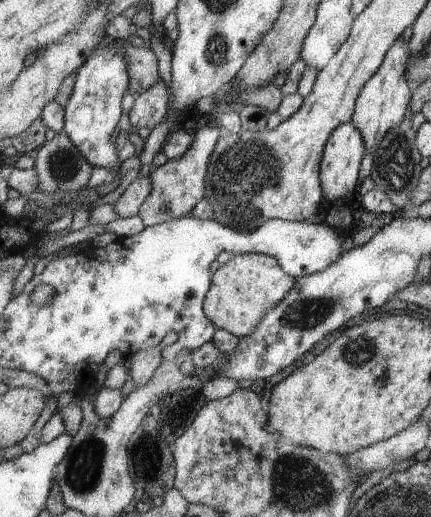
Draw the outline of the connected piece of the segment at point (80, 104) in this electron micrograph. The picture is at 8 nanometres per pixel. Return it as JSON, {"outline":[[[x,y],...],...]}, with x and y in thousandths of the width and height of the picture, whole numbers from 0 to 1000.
{"outline":[[[241,83],[183,130],[174,143],[172,170],[151,209],[148,255],[213,323],[241,323],[276,331],[283,311],[258,263],[285,221],[281,190],[295,178],[295,116],[285,108],[285,85]]]}

